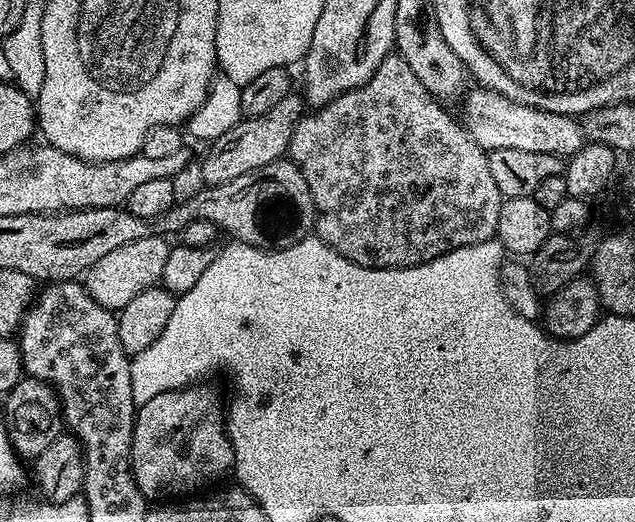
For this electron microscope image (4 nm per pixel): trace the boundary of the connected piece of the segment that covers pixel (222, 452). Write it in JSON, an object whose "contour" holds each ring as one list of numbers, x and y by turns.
{"contour":[[190,386,178,388,176,392,164,392,149,397,136,409,133,417,133,440,129,443,129,467,139,490,146,498,162,492,165,498,181,498,193,494,196,488,217,480,233,466,233,443,227,431,227,408,223,396,213,388]]}

